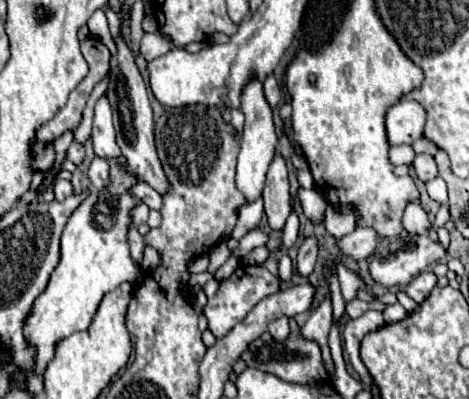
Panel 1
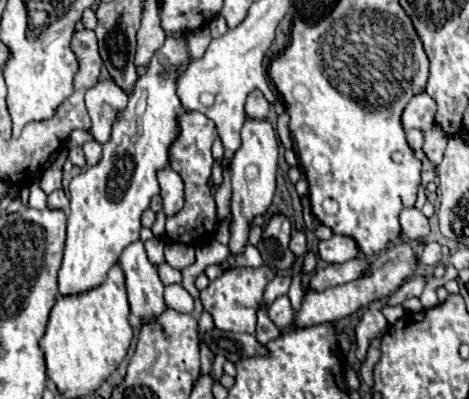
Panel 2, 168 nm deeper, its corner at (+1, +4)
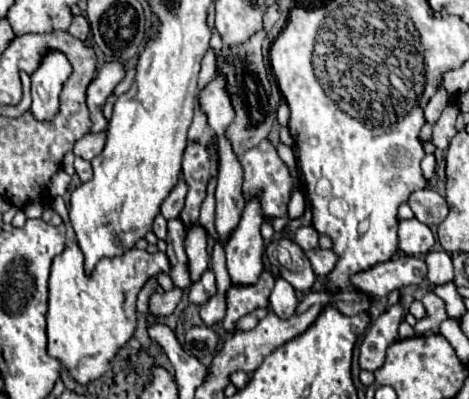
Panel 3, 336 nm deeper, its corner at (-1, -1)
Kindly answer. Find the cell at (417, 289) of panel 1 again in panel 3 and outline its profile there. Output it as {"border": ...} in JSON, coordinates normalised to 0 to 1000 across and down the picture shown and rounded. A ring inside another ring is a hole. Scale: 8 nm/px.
{"border":[[[844,759],[827,779],[819,779],[806,799],[793,805],[785,820],[776,855],[768,865],[768,925],[776,930],[802,930],[823,905],[823,875],[849,855],[849,815],[857,799],[857,764]]]}

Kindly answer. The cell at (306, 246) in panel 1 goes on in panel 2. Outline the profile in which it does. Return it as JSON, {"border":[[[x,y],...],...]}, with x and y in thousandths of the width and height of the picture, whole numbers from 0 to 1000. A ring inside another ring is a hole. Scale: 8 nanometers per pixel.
{"border":[[[584,697],[584,702],[567,717],[567,732],[563,732],[563,752],[559,752],[559,762],[563,762],[563,767],[576,767],[576,757],[584,757],[593,742],[614,737],[618,707],[623,707],[623,697]]]}

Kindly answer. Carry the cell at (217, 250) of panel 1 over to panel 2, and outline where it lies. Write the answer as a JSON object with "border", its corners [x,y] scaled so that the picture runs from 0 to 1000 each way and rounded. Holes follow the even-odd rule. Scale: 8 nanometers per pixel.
{"border":[[[365,712],[350,724],[350,754],[360,772],[380,782],[407,784],[414,774],[414,749],[386,712]]]}

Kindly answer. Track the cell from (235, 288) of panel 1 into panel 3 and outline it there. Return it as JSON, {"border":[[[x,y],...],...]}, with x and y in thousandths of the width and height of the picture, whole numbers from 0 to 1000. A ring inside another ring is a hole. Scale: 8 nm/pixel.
{"border":[[[563,679],[550,699],[546,714],[529,714],[529,719],[490,719],[490,729],[482,734],[482,754],[486,754],[486,774],[482,774],[482,794],[473,805],[473,820],[486,830],[486,840],[503,835],[499,815],[512,794],[537,784],[542,774],[567,774],[576,729],[584,719],[584,689],[576,679]]]}

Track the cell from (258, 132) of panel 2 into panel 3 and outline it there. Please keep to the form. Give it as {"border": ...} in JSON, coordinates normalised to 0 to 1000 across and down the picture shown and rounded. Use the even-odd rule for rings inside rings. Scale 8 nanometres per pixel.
{"border":[[[537,499],[525,509],[516,549],[478,619],[495,714],[542,714],[563,679],[563,604],[554,589],[554,564],[554,509]]]}

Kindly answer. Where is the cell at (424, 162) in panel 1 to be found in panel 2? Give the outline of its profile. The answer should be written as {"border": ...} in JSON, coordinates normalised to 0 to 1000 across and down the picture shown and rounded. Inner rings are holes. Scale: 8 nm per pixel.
{"border":[[[925,316],[921,326],[913,326],[904,341],[908,341],[908,351],[904,351],[900,376],[904,376],[908,396],[913,396],[925,416],[934,416],[938,401],[942,401],[951,356],[955,356],[959,346],[955,346],[955,336],[951,336],[942,321],[934,321],[934,316]]]}

